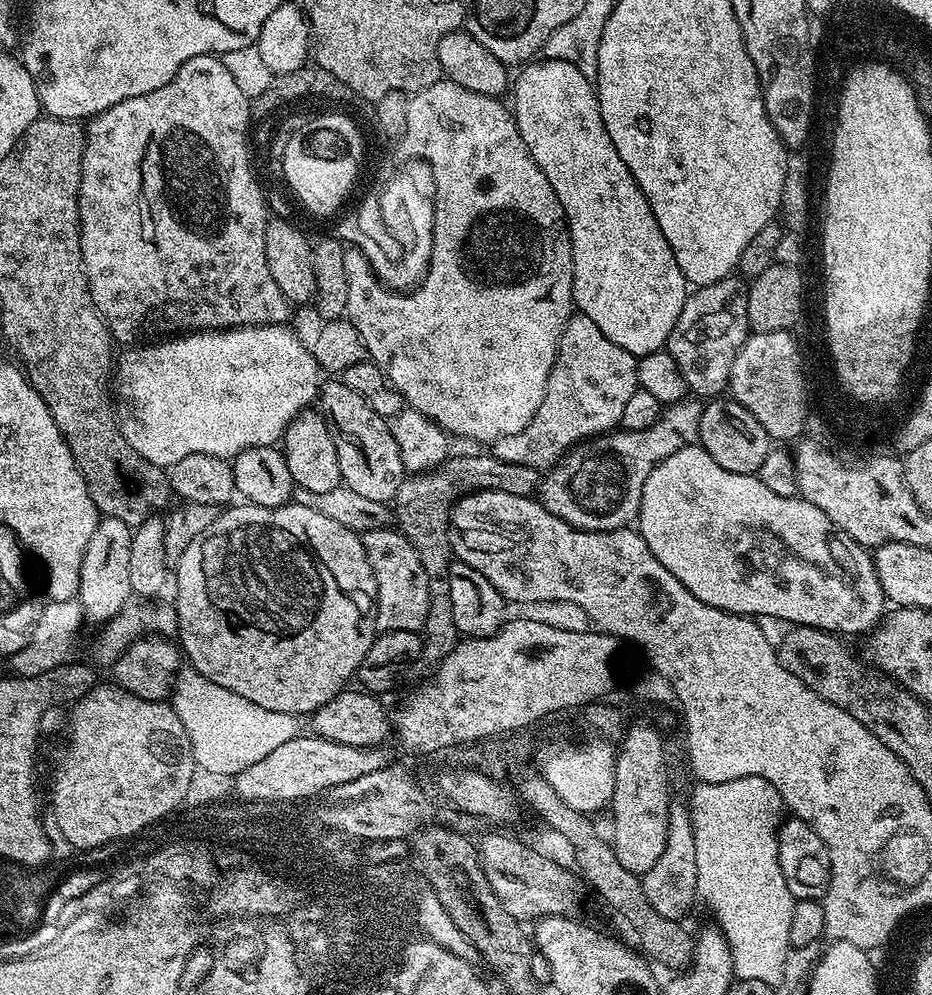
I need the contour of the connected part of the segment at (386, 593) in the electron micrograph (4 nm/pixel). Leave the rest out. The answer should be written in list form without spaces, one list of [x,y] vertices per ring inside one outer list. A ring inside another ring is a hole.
[[[392,526],[363,533],[362,539],[366,558],[374,570],[377,629],[380,632],[420,632],[430,610],[430,586],[414,546]]]

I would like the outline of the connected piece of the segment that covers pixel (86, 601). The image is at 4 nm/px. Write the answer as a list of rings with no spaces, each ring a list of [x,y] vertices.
[[[101,516],[86,554],[82,554],[82,570],[78,582],[78,599],[84,619],[90,625],[103,626],[123,610],[133,595],[130,586],[130,546],[132,545],[133,525],[122,522],[122,518]]]

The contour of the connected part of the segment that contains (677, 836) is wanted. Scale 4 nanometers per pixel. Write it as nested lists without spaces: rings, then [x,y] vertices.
[[[669,803],[666,850],[662,850],[658,862],[654,862],[654,866],[650,866],[650,870],[643,873],[642,879],[646,899],[650,906],[654,906],[654,910],[658,910],[658,914],[662,914],[662,918],[680,920],[691,910],[692,903],[697,903],[698,858],[694,858],[694,826],[687,803]]]

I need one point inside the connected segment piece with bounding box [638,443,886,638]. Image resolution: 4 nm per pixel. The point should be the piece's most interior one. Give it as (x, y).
(736, 545)

